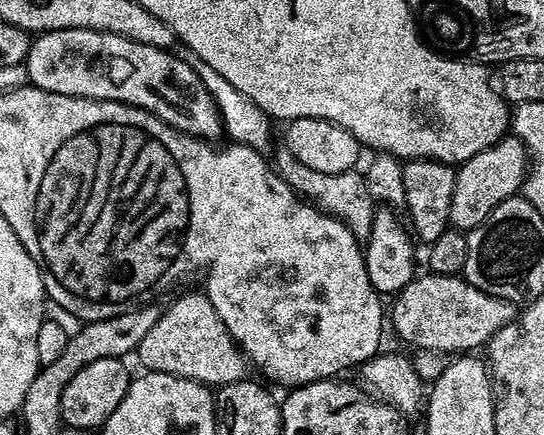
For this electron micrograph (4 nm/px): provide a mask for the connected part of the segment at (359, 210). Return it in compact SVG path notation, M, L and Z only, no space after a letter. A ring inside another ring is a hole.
M284 144L279 145L275 152L275 161L273 160L275 171L288 182L294 192L313 204L319 211L344 222L359 242L368 240L376 202L371 196L371 191L368 190L365 175L361 171L350 169L344 174L320 174L320 170L309 169L304 163L297 161Z

